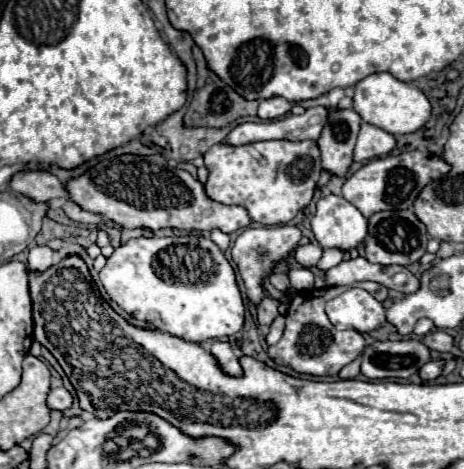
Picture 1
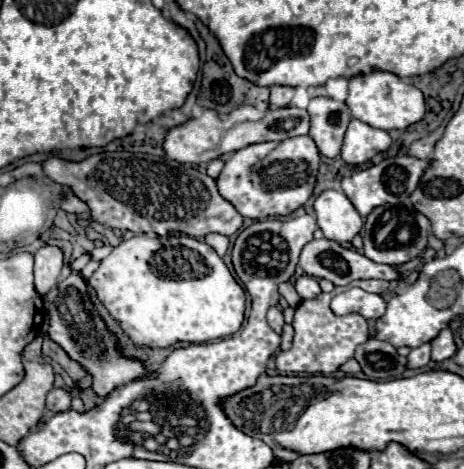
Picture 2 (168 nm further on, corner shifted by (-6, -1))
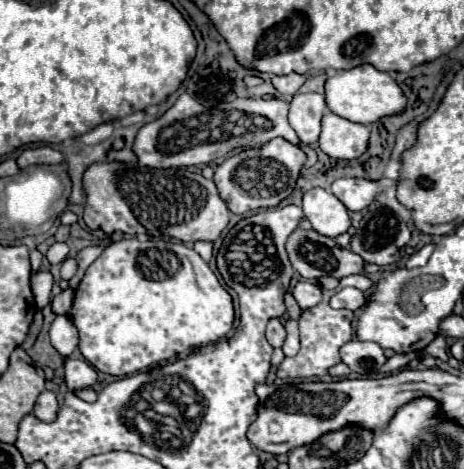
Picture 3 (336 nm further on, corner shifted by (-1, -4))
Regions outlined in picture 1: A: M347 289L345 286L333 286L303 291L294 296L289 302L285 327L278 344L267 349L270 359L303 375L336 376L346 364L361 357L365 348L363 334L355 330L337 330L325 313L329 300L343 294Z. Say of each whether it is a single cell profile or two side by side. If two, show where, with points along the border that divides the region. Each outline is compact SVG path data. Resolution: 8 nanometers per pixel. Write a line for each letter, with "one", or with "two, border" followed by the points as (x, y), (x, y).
A: one

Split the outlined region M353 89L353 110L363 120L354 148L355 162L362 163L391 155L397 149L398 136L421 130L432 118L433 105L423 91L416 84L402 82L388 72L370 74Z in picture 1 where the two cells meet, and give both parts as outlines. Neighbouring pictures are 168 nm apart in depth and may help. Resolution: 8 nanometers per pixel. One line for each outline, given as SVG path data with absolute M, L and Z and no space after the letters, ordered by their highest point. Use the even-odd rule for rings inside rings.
M388 72L370 74L353 86L353 110L363 122L378 126L395 136L413 134L421 130L432 118L433 105L416 84L402 82Z
M361 122L356 147L354 148L354 161L362 163L391 155L397 149L397 145L397 136L378 128L378 126Z

